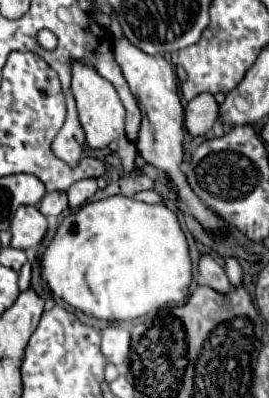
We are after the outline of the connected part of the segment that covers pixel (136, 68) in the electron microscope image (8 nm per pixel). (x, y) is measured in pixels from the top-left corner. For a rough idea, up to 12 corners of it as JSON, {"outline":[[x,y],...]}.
{"outline":[[128,39],[114,57],[142,111],[138,153],[178,185],[206,229],[218,219],[180,171],[184,109],[174,67]]}

